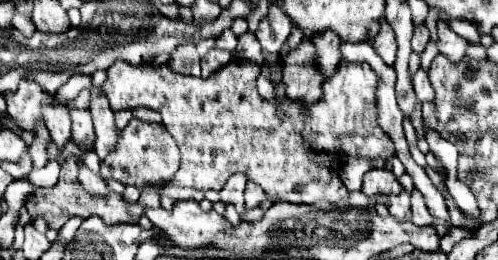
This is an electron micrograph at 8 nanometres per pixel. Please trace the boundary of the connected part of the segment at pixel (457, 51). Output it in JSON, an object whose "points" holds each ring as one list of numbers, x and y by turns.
{"points":[[440,20,438,22,438,50,448,56,452,62,462,62,466,58,468,50,468,40,458,36,448,22]]}

